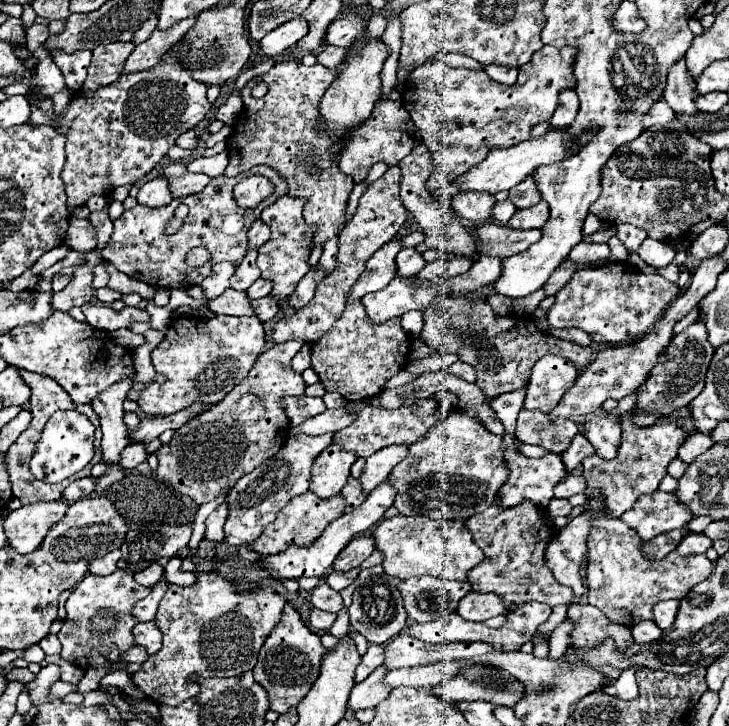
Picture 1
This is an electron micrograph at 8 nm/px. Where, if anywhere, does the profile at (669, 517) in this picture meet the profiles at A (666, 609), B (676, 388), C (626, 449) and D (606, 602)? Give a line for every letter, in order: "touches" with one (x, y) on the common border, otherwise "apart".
A: apart
B: apart
C: touches (637, 500)
D: touches (631, 529)

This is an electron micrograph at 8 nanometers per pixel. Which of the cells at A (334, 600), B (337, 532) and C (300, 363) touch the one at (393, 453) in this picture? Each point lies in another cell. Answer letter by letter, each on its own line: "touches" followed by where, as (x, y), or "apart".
A: apart
B: touches (378, 485)
C: apart

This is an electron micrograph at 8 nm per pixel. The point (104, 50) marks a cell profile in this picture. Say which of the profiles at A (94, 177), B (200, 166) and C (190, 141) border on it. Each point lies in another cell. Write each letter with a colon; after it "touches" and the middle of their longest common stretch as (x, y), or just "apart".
A: touches (103, 86)
B: apart
C: apart

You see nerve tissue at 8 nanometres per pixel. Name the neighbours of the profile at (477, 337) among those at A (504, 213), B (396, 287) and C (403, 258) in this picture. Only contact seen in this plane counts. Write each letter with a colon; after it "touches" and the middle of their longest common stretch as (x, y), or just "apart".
A: apart
B: touches (431, 302)
C: apart

